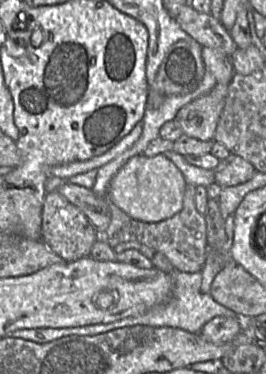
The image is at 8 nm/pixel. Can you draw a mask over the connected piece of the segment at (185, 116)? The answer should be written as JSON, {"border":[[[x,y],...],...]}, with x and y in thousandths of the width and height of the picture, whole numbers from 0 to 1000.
{"border":[[[816,219],[789,246],[688,283],[650,324],[673,332],[707,366],[801,377],[853,243],[853,225]]]}

